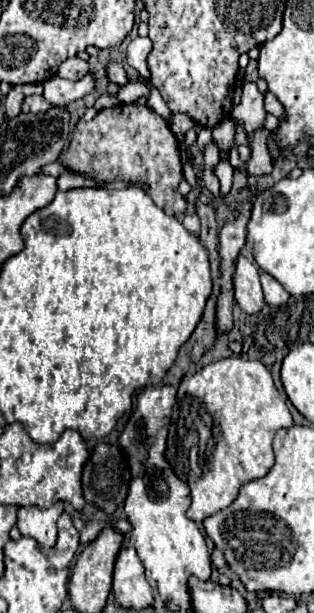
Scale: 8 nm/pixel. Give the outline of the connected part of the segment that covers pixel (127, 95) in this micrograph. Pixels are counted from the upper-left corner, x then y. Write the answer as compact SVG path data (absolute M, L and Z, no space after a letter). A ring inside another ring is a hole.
M130 78L128 84L120 86L120 90L118 90L118 94L116 94L116 98L118 98L122 104L134 104L134 102L136 102L138 98L142 98L142 96L148 98L148 88L146 88L146 84L142 84L142 82L134 80L134 78Z

